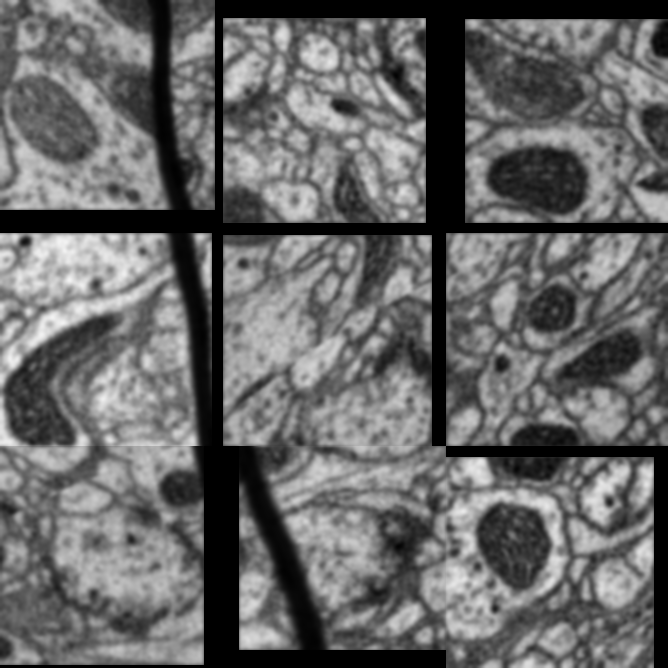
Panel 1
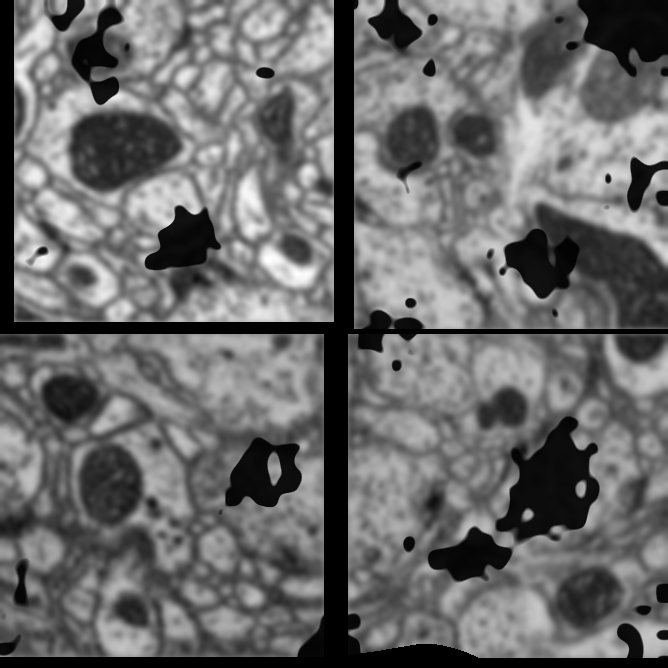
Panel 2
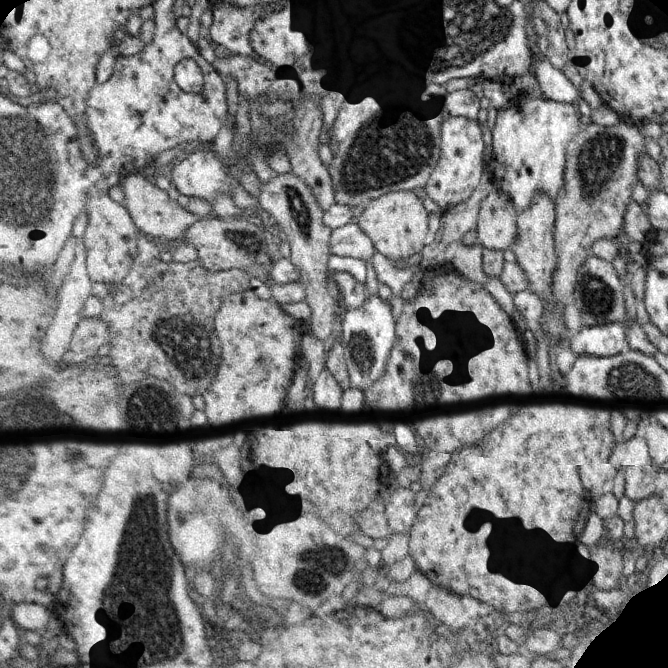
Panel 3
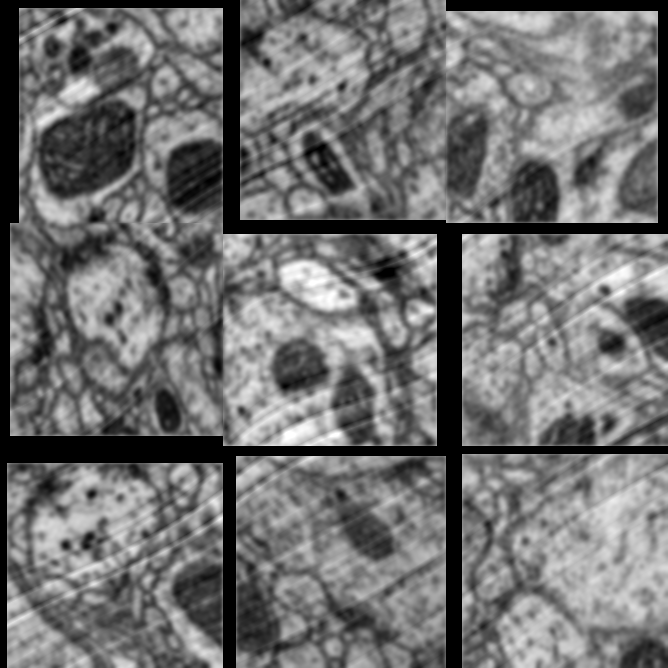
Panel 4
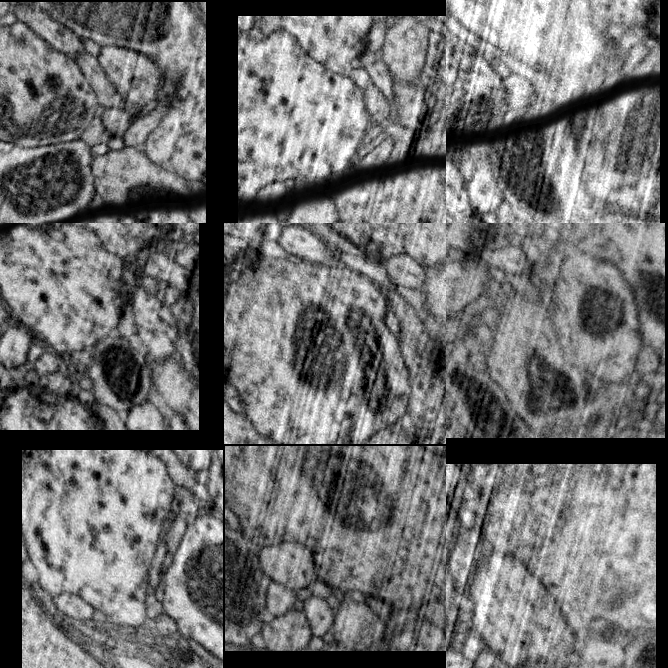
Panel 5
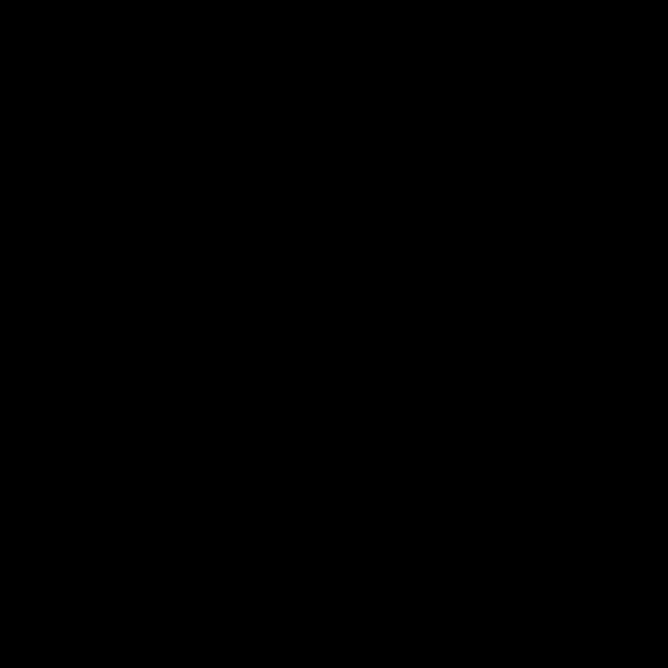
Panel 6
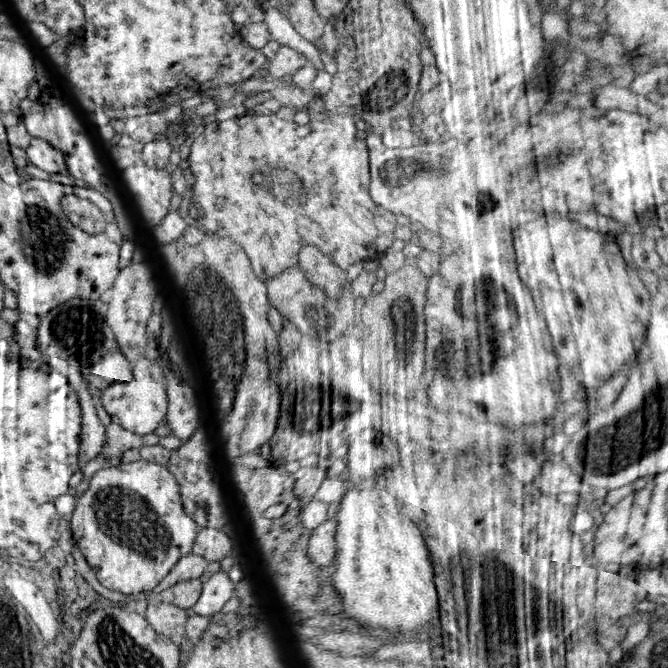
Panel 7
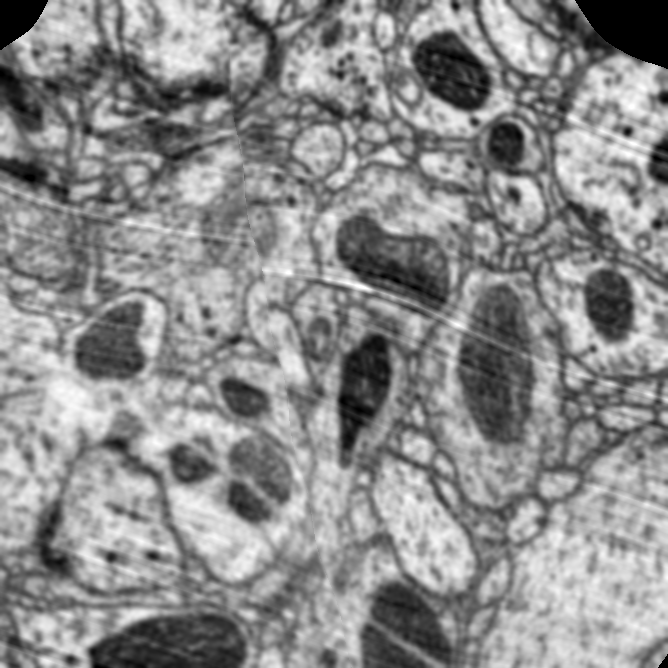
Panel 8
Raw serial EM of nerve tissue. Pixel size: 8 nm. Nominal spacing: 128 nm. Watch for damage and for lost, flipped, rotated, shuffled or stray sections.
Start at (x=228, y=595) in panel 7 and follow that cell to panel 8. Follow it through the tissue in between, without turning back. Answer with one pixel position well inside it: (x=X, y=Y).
(x=625, y=418)

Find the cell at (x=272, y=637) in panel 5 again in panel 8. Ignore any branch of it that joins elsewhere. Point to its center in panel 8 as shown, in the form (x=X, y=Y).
(x=643, y=391)

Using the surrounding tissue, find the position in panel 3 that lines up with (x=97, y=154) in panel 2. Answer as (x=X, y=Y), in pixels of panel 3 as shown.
(x=401, y=145)

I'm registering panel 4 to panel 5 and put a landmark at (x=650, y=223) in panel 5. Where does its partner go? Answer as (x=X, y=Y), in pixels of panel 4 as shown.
(x=653, y=269)

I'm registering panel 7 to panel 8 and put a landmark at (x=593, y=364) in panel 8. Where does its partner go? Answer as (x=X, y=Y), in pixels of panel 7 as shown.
(x=194, y=538)

